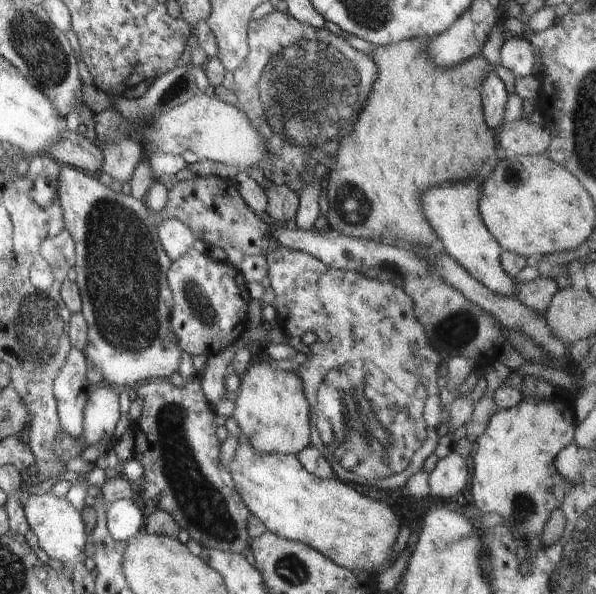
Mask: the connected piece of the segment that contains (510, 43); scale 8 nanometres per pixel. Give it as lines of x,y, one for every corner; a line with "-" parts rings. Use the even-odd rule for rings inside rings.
507,37
501,49
501,65
515,76
530,77
533,73
537,57
533,46
526,37

